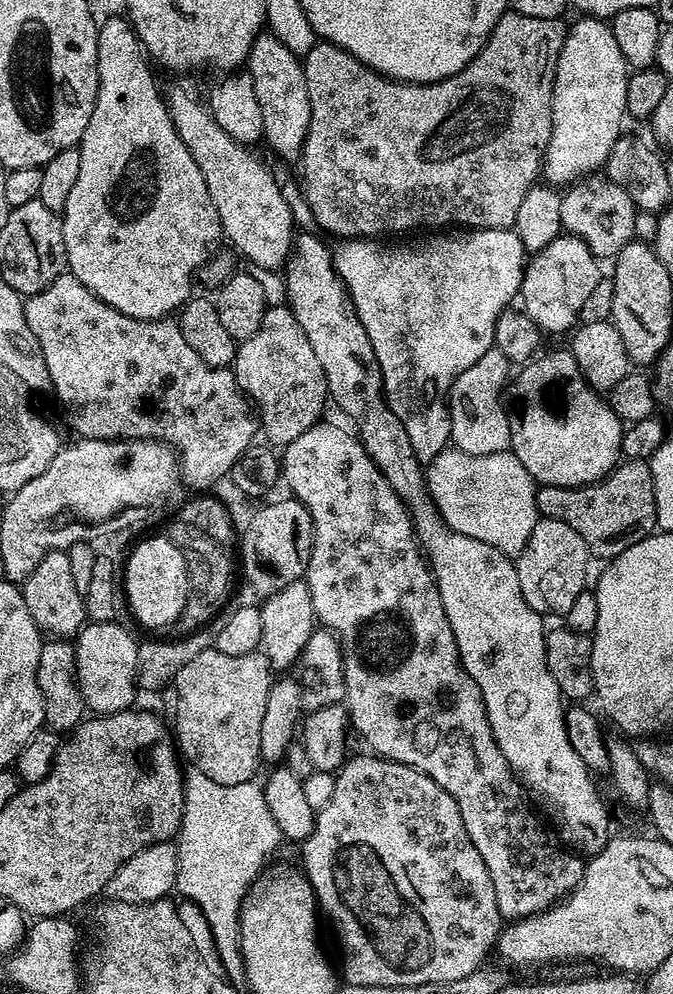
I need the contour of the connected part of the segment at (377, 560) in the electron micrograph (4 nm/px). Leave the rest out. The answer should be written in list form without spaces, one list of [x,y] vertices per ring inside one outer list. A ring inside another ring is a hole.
[[[318,422],[314,426],[310,426],[310,430],[306,430],[306,434],[298,434],[298,438],[294,438],[294,442],[283,445],[282,480],[285,485],[288,483],[288,488],[292,491],[289,493],[295,500],[302,502],[302,506],[306,506],[312,519],[312,549],[308,559],[306,583],[310,590],[310,602],[314,606],[316,620],[329,632],[333,632],[340,642],[340,649],[344,655],[344,677],[346,678],[344,699],[351,727],[354,729],[355,735],[357,732],[372,747],[369,749],[375,755],[411,768],[417,768],[419,772],[425,772],[427,776],[434,778],[434,782],[438,782],[438,786],[442,786],[442,790],[449,792],[454,798],[454,802],[458,802],[462,822],[466,825],[466,834],[470,834],[470,842],[474,842],[474,850],[478,850],[478,854],[482,854],[482,862],[486,862],[486,866],[490,870],[490,882],[494,882],[494,898],[498,898],[498,910],[505,921],[525,920],[527,916],[537,916],[539,912],[547,912],[582,882],[585,861],[575,851],[557,843],[553,833],[546,827],[545,821],[535,811],[532,813],[528,809],[529,797],[516,775],[512,773],[506,758],[502,756],[502,750],[498,750],[498,742],[494,742],[486,706],[482,702],[482,690],[478,690],[474,678],[470,678],[470,674],[466,674],[464,664],[460,661],[458,646],[454,642],[454,630],[450,630],[446,610],[442,610],[442,598],[438,594],[436,580],[432,576],[431,568],[428,567],[427,559],[422,555],[416,533],[412,531],[412,518],[408,515],[408,509],[398,498],[398,494],[394,494],[390,482],[386,482],[386,478],[380,473],[378,466],[374,466],[370,454],[366,454],[359,439],[347,427],[344,429],[339,428],[336,424],[324,423]]]

